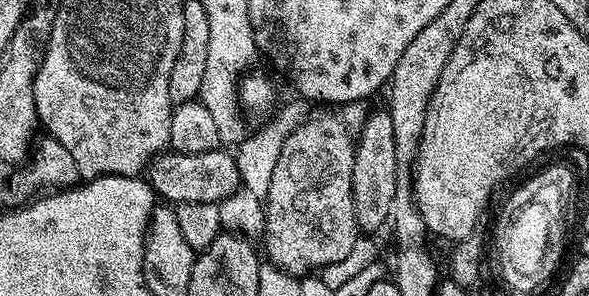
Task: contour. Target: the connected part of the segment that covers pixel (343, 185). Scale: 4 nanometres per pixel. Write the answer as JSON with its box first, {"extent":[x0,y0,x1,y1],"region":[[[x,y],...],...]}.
{"extent":[264,115,360,278],"region":[[[307,115],[302,123],[292,130],[290,137],[283,143],[280,150],[279,161],[276,162],[275,169],[272,173],[272,182],[268,186],[268,194],[264,199],[266,206],[266,234],[264,243],[266,243],[265,259],[278,267],[287,275],[302,278],[315,270],[321,270],[329,264],[340,262],[342,258],[347,257],[352,251],[352,244],[356,242],[360,235],[360,229],[356,218],[354,217],[354,207],[352,206],[352,166],[354,165],[354,145],[351,133],[348,131],[346,124],[343,123],[337,115],[334,116],[310,116]]]}

